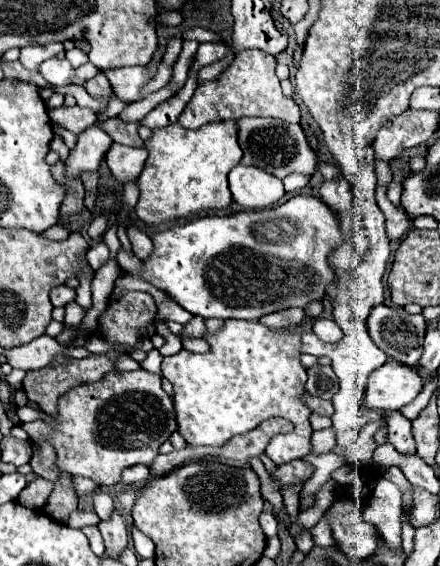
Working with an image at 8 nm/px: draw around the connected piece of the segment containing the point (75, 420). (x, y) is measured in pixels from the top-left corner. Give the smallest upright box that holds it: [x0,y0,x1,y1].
[20,368,176,486]

